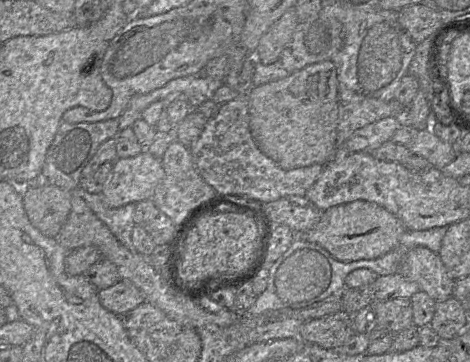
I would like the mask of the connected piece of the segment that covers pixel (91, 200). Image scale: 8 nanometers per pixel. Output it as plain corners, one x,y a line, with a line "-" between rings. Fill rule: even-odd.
82,187
70,190
73,196
85,200
95,215
110,229
117,240
131,253
138,254
132,242
132,230
135,227
134,212
137,203
128,203
122,207
107,207
100,194
85,191

